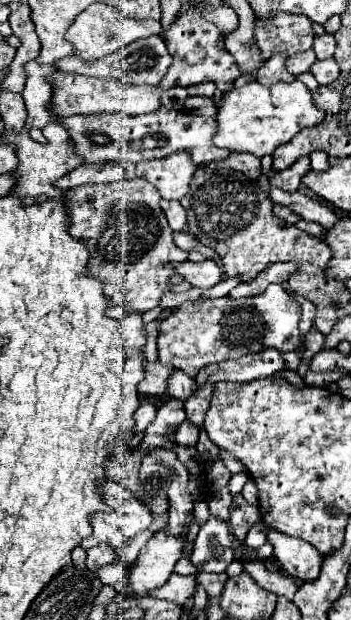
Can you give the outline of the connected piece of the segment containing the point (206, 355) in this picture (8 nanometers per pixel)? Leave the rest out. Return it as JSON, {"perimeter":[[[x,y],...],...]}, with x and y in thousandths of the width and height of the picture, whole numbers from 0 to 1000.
{"perimeter":[[[764,460],[746,476],[707,482],[632,479],[581,489],[519,489],[450,527],[450,579],[558,608],[581,589],[735,569],[746,560],[775,560],[803,569],[843,566],[860,556],[849,515],[855,489],[803,460]]]}

